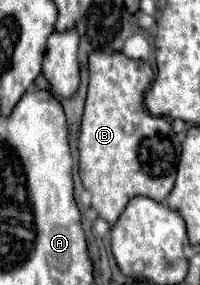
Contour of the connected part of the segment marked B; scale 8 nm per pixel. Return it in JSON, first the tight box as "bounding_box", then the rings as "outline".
{"bounding_box":[79,53,179,225],"outline":[[[89,53],[89,93],[79,137],[79,177],[83,181],[83,187],[93,195],[93,209],[109,225],[119,219],[131,197],[145,195],[155,201],[165,201],[175,183],[179,151],[173,141],[171,123],[165,117],[153,117],[143,105],[143,93],[151,85],[151,81],[153,69],[145,61],[129,59],[123,53]]]}

